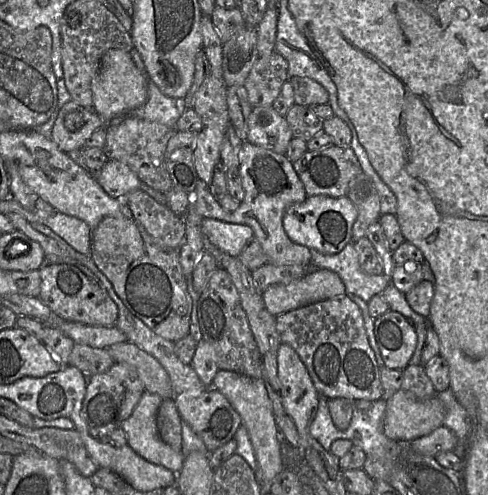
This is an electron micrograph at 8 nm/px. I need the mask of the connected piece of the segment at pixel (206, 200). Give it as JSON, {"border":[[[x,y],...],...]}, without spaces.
{"border":[[[242,142],[239,152],[239,172],[245,192],[240,206],[234,211],[221,207],[209,191],[207,185],[198,179],[194,190],[194,206],[203,218],[214,218],[233,224],[244,224],[252,228],[254,237],[260,242],[269,262],[274,265],[307,265],[311,260],[311,251],[304,245],[289,239],[283,227],[283,216],[293,205],[300,204],[308,197],[304,185],[286,155],[269,149]]]}

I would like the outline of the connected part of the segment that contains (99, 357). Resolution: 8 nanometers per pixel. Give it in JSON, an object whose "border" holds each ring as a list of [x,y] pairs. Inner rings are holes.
{"border":[[[74,344],[68,366],[78,368],[83,374],[91,376],[107,372],[115,362],[105,348],[92,348]]]}

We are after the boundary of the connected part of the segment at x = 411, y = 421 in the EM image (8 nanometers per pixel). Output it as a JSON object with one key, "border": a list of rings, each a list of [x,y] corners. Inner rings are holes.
{"border":[[[400,389],[386,400],[383,432],[395,441],[412,441],[432,433],[443,425],[446,407],[435,395],[429,399],[417,399],[409,392]]]}

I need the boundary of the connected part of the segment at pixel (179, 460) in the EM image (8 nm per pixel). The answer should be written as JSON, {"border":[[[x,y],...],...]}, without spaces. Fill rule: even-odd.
{"border":[[[145,391],[120,428],[126,434],[128,445],[140,457],[178,474],[183,466],[184,454],[166,444],[157,429],[157,413],[162,401],[159,395]]]}

